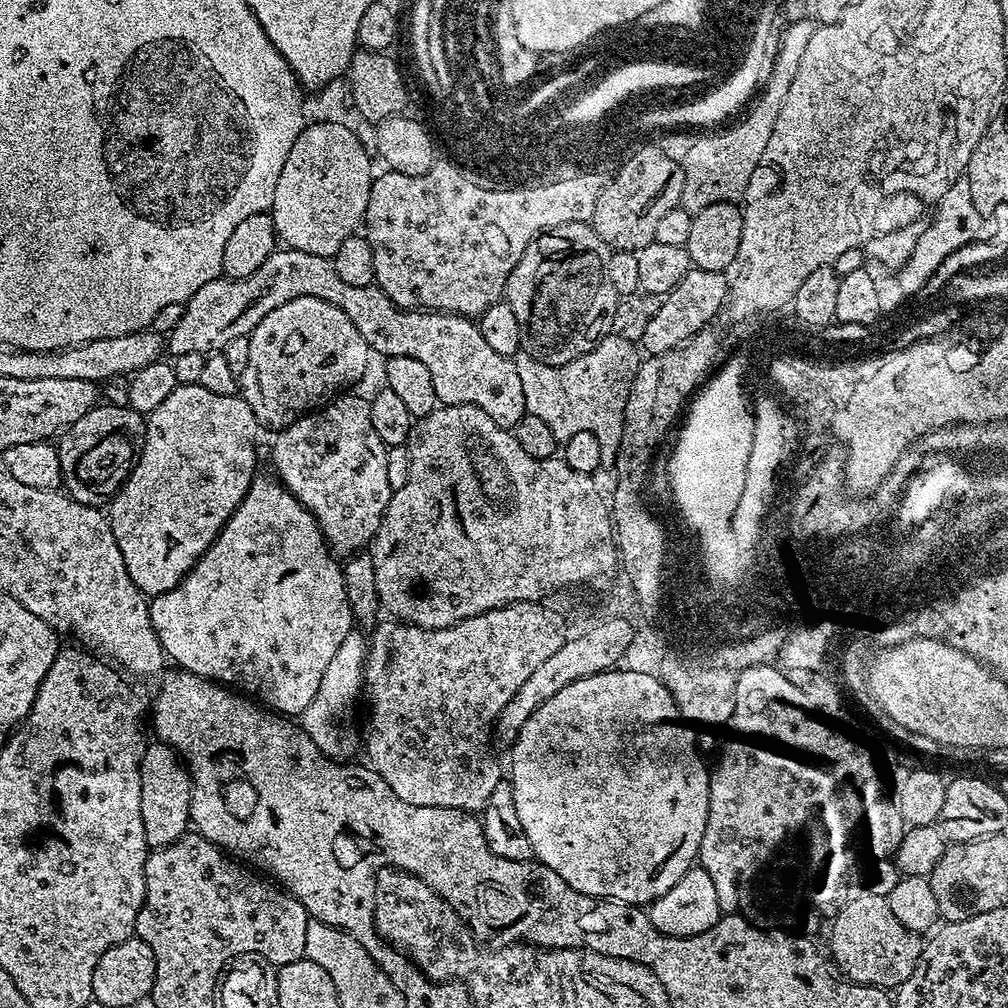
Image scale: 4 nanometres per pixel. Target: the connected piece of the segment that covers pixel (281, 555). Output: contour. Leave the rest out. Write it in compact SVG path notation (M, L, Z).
M257 474L252 477L252 484L238 506L238 510L226 522L226 526L216 536L213 544L204 551L195 568L184 577L183 582L177 588L155 597L151 601L150 611L156 637L160 639L160 645L164 647L165 657L171 663L172 660L176 663L173 665L179 666L185 672L193 672L199 676L205 676L208 680L215 680L225 686L231 686L233 689L255 698L261 705L275 710L277 713L299 714L304 712L309 701L312 700L312 696L316 693L322 680L322 674L326 674L326 666L330 666L330 658L334 658L334 654L338 654L338 646L342 646L346 634L353 631L352 605L348 603L348 590L344 586L344 573L341 565L328 545L325 544L324 536L316 525L316 520L311 512L300 505L298 498L294 498L279 479L269 476Z

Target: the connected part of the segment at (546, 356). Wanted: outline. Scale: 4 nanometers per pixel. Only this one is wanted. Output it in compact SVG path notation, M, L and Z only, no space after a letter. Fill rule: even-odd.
M566 222L566 226L544 232L530 245L506 289L507 303L516 309L520 323L520 346L527 355L548 365L566 364L594 350L596 344L613 331L618 293L608 273L612 254L613 249L588 222Z

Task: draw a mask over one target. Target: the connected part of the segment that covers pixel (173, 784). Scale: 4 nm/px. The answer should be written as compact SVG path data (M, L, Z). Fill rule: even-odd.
M152 742L140 759L140 785L142 786L142 826L146 830L149 849L164 848L189 831L188 790L190 777L180 755L170 745Z

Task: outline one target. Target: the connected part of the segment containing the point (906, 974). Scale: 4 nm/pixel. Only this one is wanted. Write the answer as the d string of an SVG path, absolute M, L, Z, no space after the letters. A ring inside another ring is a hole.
M867 891L836 913L831 924L832 956L844 967L843 975L857 984L875 984L878 988L895 990L914 974L914 966L918 966L924 953L921 933L902 926L902 922L894 918L885 897Z

